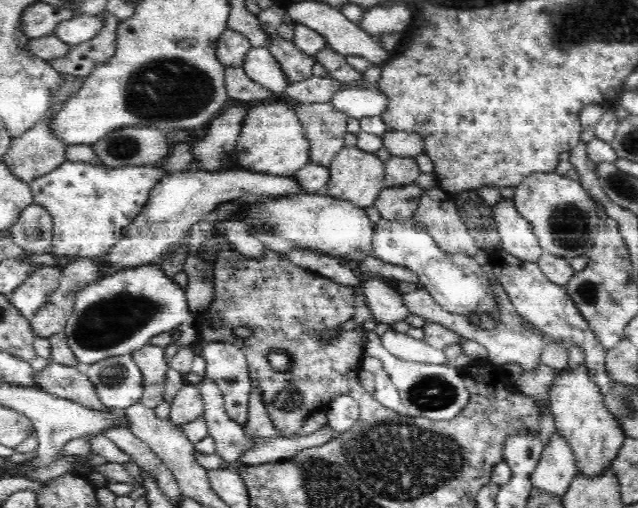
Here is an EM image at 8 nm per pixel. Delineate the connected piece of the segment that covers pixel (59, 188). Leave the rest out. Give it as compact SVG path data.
M63 162L55 170L39 176L28 183L33 202L46 208L53 219L53 253L54 262L61 262L69 257L96 258L103 256L124 234L125 228L137 218L149 200L150 192L162 177L167 175L158 165L147 167L109 167L92 166L85 163Z

